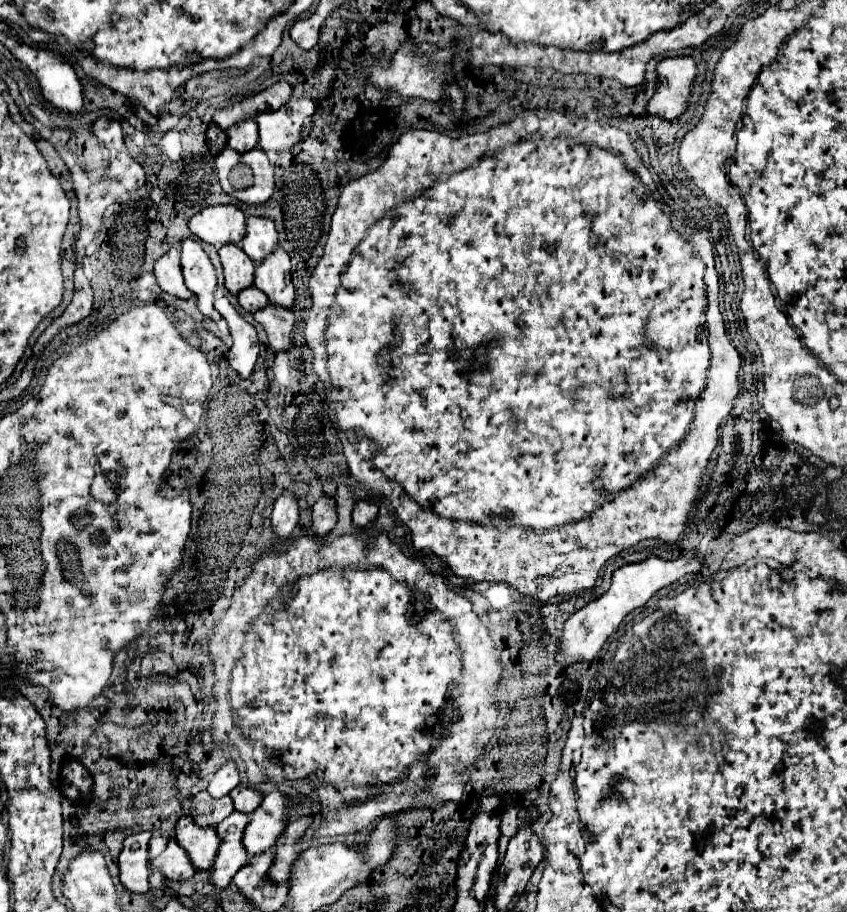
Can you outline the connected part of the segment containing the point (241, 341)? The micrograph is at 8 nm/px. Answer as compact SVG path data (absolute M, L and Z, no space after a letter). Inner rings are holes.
M227 297L217 299L215 309L229 323L229 331L231 331L231 337L233 337L233 347L229 349L227 361L229 361L231 369L235 369L239 373L239 377L247 379L253 373L253 367L255 367L257 357L259 357L259 341L257 341L255 327L249 325L235 311L235 307L229 303Z

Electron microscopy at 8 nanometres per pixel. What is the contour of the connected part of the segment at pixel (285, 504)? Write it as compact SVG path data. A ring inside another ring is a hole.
M285 491L275 501L275 507L271 513L271 527L273 527L275 537L279 541L285 541L291 535L291 531L295 529L297 521L299 521L299 505L297 505L295 493Z

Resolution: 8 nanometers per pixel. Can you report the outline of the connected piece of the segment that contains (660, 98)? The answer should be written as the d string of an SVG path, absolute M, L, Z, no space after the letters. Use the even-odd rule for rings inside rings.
M693 57L663 59L657 65L659 85L651 97L647 111L661 119L677 119L687 111L693 81L697 77L697 65Z

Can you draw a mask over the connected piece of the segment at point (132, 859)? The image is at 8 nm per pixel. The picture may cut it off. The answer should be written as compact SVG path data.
M135 833L129 835L123 843L123 851L119 855L119 869L121 869L121 883L125 889L133 893L147 893L149 891L149 855L147 855L147 843L151 839L151 833Z

